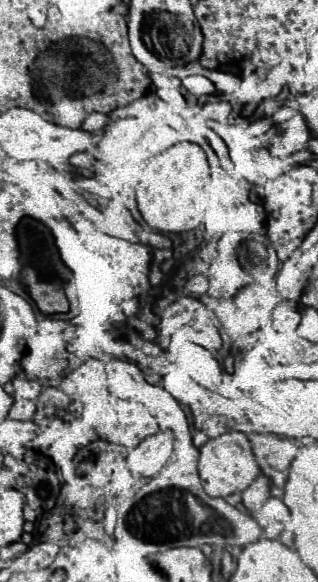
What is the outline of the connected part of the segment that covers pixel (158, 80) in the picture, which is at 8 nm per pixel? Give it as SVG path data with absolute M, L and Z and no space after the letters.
M150 74L150 80L156 88L162 88L162 86L174 86L178 88L180 86L180 80L176 76L164 76L164 74Z

